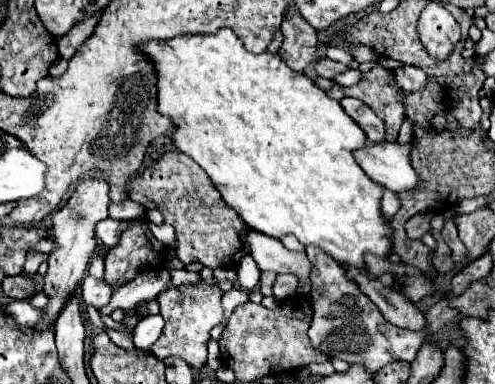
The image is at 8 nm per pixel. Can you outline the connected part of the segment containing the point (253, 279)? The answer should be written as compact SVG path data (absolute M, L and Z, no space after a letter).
M243 256L237 266L237 280L245 292L253 292L259 282L259 268L251 256Z

